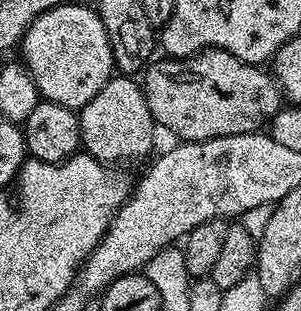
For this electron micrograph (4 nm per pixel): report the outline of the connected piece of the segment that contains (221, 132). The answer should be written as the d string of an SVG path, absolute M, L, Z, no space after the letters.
M203 49L192 57L167 57L162 60L152 60L146 66L141 77L143 94L149 103L149 111L156 126L163 128L164 125L169 132L179 136L176 138L180 142L208 141L225 135L253 133L262 130L271 118L279 114L281 108L279 82L268 70L266 73L266 68L245 63L237 59L237 55L229 55L229 51L224 49Z

